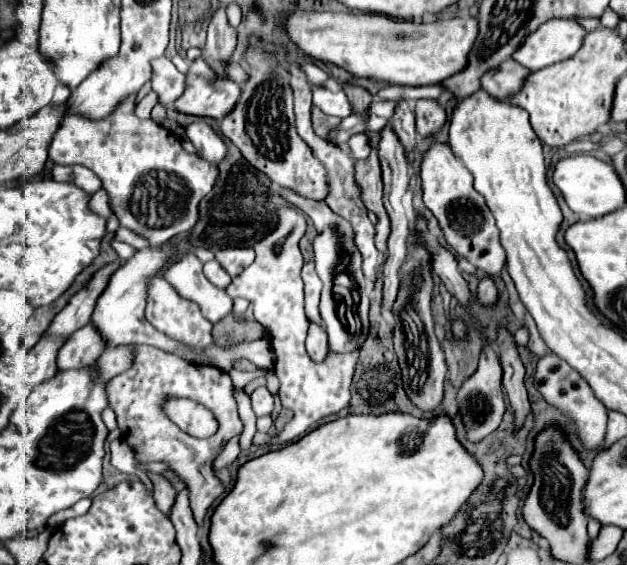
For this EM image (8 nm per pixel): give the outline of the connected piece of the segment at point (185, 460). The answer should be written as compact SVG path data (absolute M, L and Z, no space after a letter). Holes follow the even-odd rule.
M137 345L133 349L133 365L107 383L109 407L115 411L123 437L133 447L137 461L163 461L185 479L185 485L189 487L191 509L199 525L203 523L203 517L213 501L225 493L225 487L211 469L211 461L229 439L241 435L243 431L243 421L239 419L231 389L233 383L225 371L187 363L181 357L169 355L151 345ZM169 397L187 397L211 409L219 421L219 431L209 439L195 439L177 429L177 425L173 425L163 411L163 405Z

